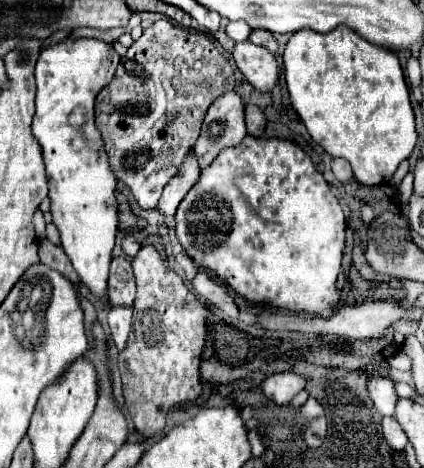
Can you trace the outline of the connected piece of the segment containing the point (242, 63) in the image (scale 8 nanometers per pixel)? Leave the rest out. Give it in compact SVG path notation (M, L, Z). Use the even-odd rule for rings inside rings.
M244 40L234 46L232 56L238 70L258 92L272 92L276 88L280 66L270 50L266 50L264 46L256 46L250 40Z

